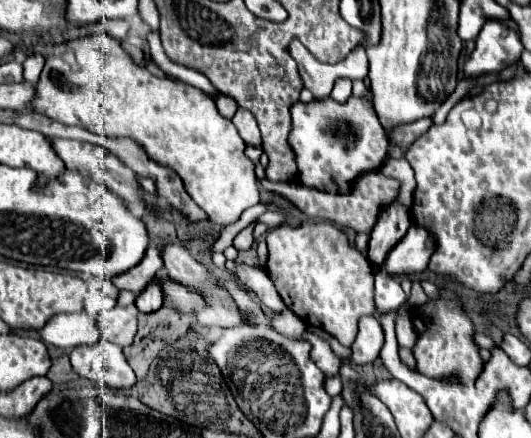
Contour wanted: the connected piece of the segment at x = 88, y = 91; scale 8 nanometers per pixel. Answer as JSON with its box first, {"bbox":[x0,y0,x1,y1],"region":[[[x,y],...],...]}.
{"bbox":[32,35,260,227],"region":[[[108,35],[76,39],[70,45],[38,47],[36,51],[46,55],[46,65],[44,77],[40,77],[34,85],[38,89],[38,97],[34,97],[32,111],[64,125],[84,127],[104,137],[130,137],[138,141],[152,161],[158,161],[158,165],[170,167],[180,175],[188,195],[196,201],[196,205],[208,213],[210,221],[222,227],[238,221],[244,209],[260,201],[254,163],[244,155],[244,141],[232,121],[218,113],[216,103],[206,93],[178,79],[156,77],[146,67],[138,67],[134,59],[118,45],[118,41]]]}

